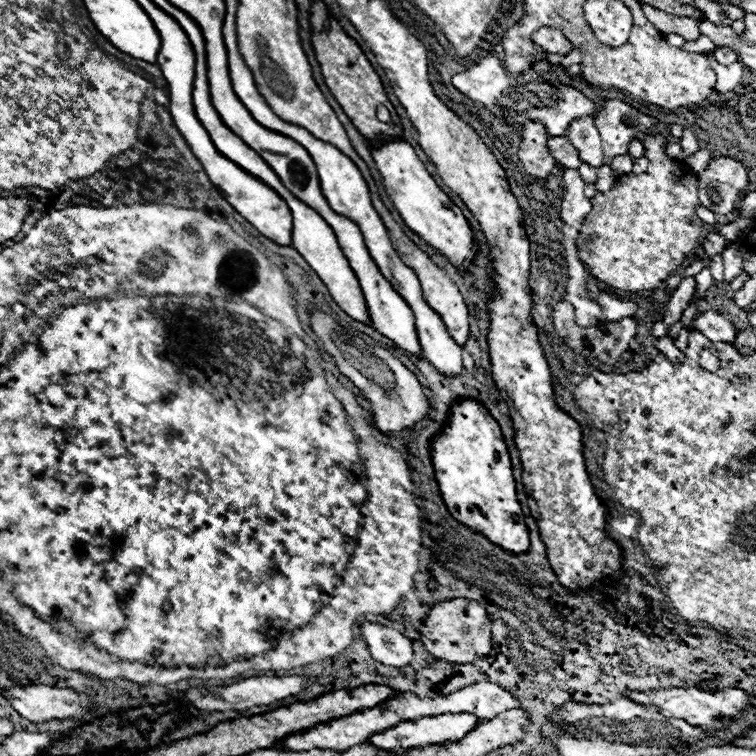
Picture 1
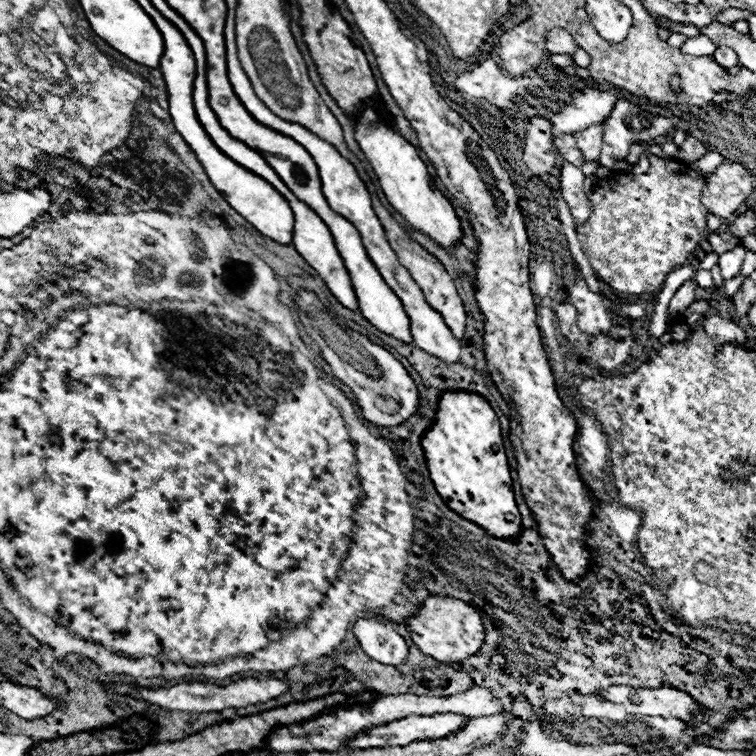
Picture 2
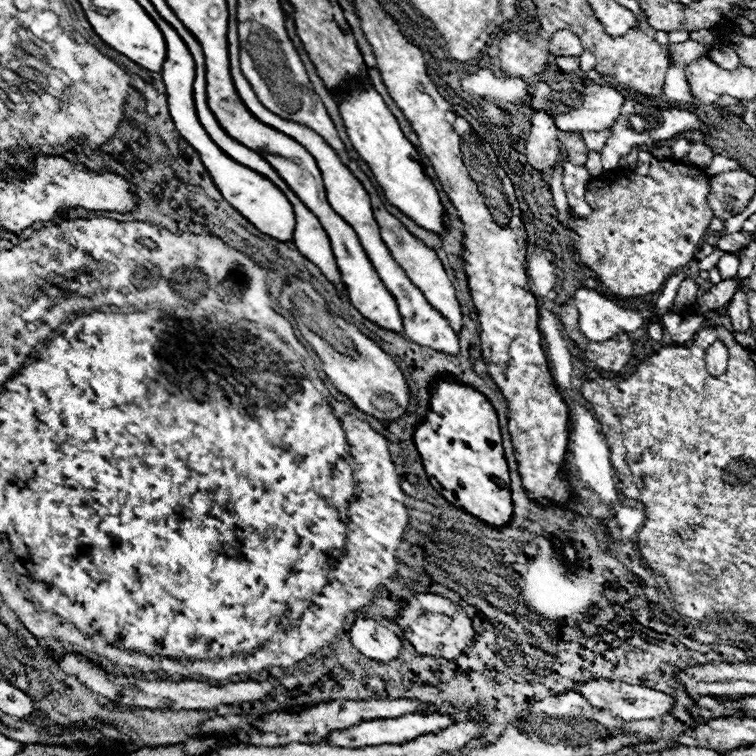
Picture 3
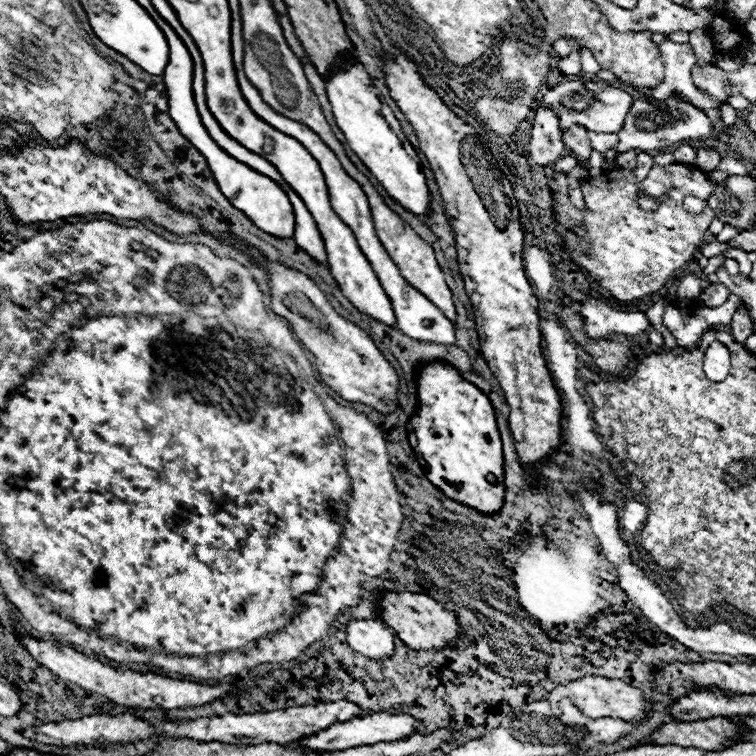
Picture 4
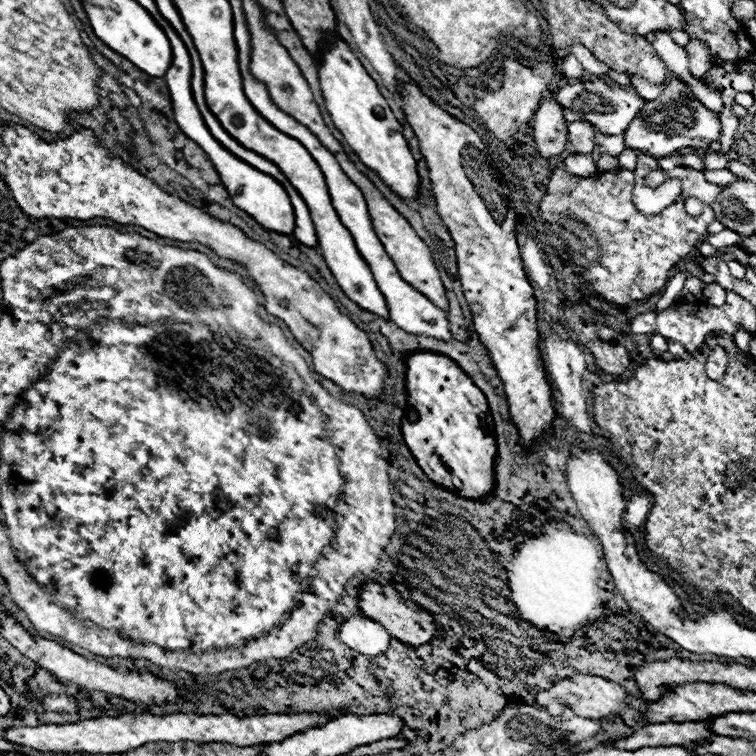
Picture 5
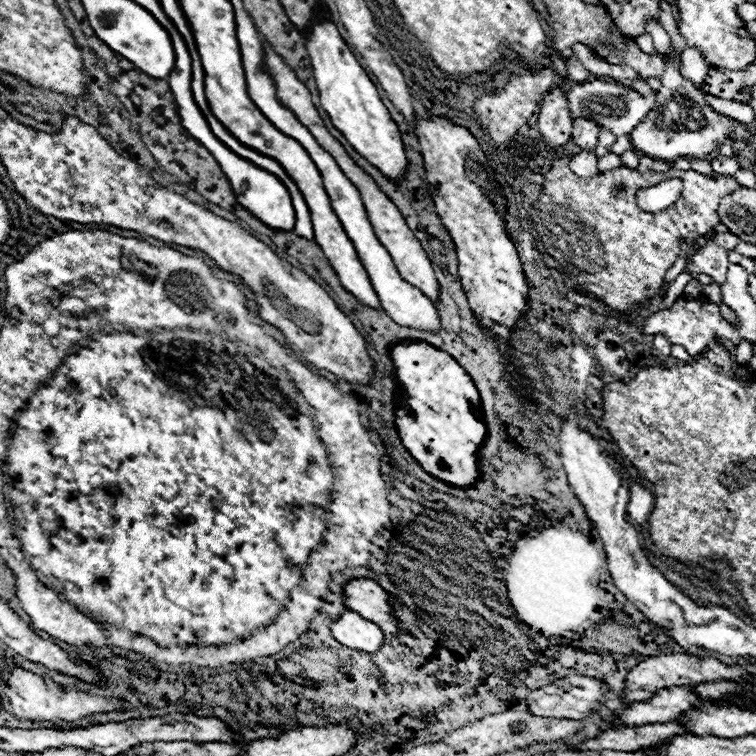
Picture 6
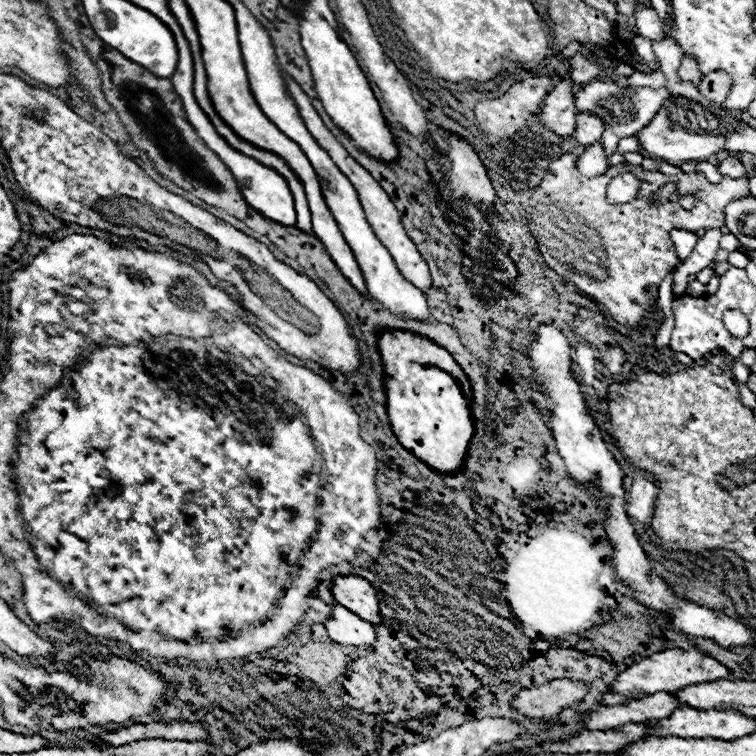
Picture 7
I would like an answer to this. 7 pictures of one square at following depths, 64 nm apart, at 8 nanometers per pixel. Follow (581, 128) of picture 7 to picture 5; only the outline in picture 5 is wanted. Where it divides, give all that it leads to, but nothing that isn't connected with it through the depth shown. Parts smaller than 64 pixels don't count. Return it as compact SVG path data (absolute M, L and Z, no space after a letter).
M584 122L568 124L568 142L576 154L592 154L594 150L594 128Z

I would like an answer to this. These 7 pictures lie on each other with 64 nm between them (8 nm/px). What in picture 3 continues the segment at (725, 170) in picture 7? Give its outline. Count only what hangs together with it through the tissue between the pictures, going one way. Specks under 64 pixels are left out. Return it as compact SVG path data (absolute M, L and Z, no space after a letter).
M690 142L690 152L688 152L686 160L690 164L694 164L694 166L706 166L706 164L710 164L712 156L714 156L714 152L706 144L702 144L702 142Z

